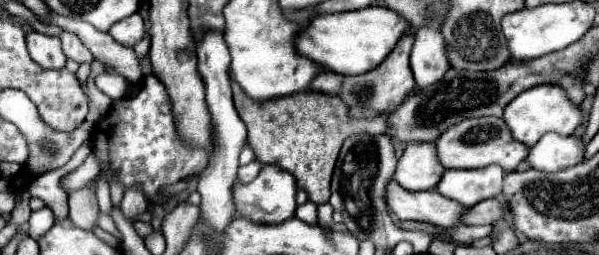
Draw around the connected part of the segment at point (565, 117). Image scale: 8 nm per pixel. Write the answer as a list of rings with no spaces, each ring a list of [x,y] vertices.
[[[534,86],[526,92],[522,92],[520,96],[516,96],[502,114],[502,120],[506,120],[506,126],[510,128],[510,134],[514,134],[514,140],[526,144],[526,146],[534,146],[542,134],[548,132],[556,132],[560,136],[570,136],[576,126],[582,122],[582,112],[578,106],[574,106],[566,92],[558,86]]]

